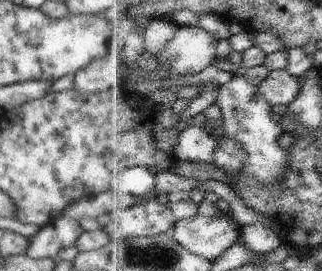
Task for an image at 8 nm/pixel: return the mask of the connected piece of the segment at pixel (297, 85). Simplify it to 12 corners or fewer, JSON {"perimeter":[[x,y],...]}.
{"perimeter":[[273,71],[260,93],[272,105],[302,95],[302,78]]}

